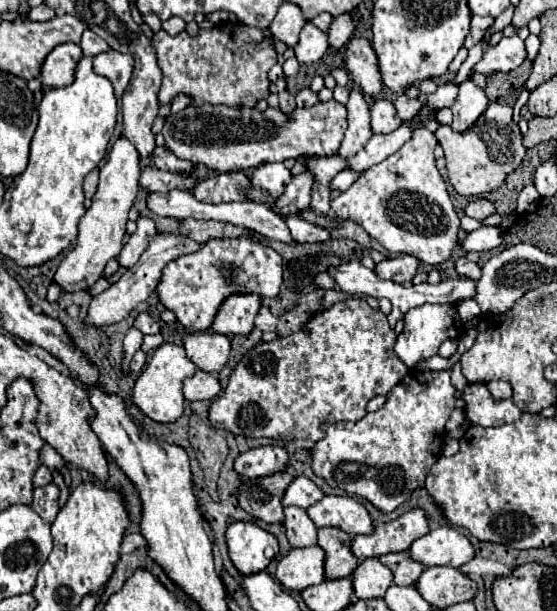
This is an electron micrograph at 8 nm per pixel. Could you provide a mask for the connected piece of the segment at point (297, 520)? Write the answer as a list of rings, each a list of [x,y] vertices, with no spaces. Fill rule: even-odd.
[[[287,506],[283,528],[285,528],[291,548],[303,548],[303,546],[317,544],[317,526],[311,522],[311,518],[307,516],[303,508]]]

